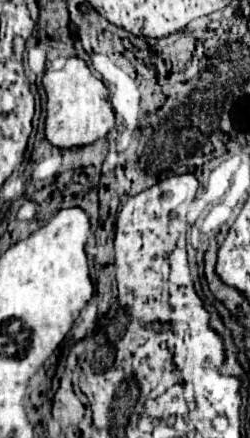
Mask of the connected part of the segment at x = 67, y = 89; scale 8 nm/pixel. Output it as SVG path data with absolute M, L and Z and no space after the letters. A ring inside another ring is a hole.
M69 57L63 69L47 69L43 75L43 87L47 91L45 137L51 145L63 149L89 145L97 139L103 139L115 127L115 115L109 103L109 89L89 71L83 59Z

